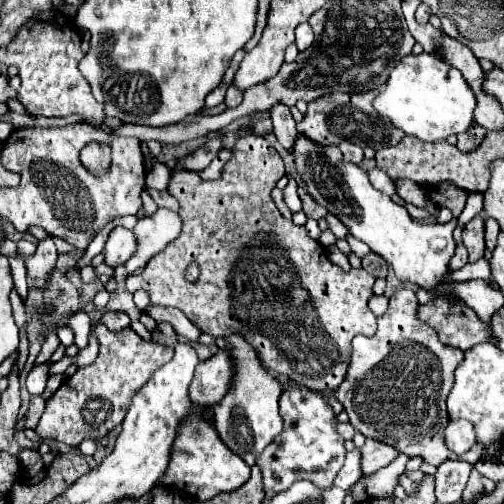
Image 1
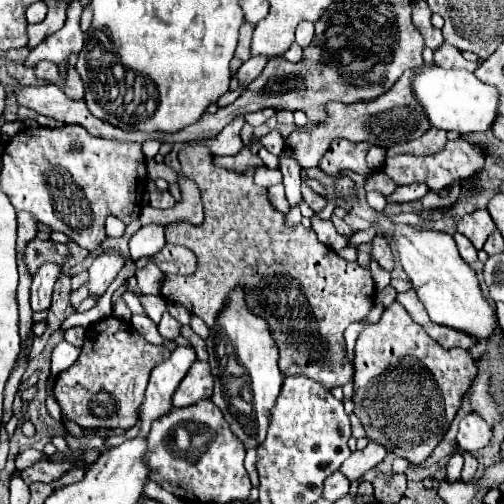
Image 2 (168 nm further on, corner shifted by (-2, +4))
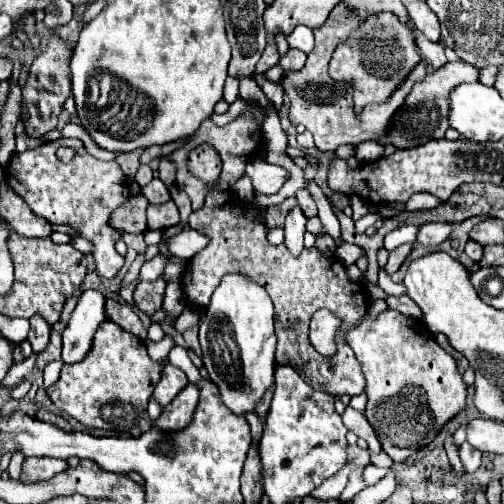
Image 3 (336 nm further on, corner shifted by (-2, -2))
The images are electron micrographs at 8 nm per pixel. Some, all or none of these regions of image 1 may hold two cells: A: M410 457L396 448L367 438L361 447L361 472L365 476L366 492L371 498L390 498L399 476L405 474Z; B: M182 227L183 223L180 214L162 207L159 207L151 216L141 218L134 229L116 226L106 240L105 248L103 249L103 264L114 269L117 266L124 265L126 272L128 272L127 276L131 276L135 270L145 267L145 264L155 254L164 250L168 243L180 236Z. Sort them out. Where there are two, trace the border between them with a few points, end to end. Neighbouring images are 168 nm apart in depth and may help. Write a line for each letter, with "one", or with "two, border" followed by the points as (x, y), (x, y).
A: two, border (401, 453), (392, 461), (365, 477)
B: two, border (133, 229), (136, 238), (136, 248), (131, 256), (122, 264)

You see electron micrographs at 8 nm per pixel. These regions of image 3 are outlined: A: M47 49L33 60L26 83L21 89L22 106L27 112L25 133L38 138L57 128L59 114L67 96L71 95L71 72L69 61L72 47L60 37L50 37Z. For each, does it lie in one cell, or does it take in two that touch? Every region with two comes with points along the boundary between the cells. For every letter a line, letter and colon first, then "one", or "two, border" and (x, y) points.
A: one

